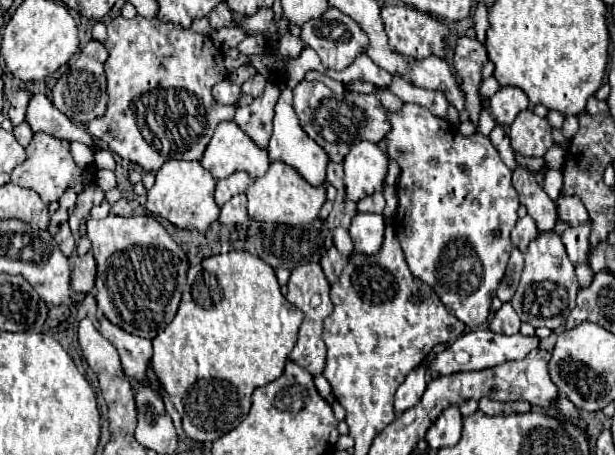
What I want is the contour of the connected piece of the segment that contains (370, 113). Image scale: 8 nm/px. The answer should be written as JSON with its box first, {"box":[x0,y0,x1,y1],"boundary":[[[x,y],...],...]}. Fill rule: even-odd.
{"box":[293,80,389,162],"boundary":[[[301,80],[293,88],[293,108],[301,120],[303,130],[309,138],[313,138],[329,156],[331,162],[343,162],[349,148],[361,140],[379,142],[385,138],[385,132],[389,132],[387,120],[385,120],[385,108],[375,98],[375,94],[335,94],[331,92],[323,82],[307,82]],[[323,102],[337,102],[335,108],[323,106]]]}

